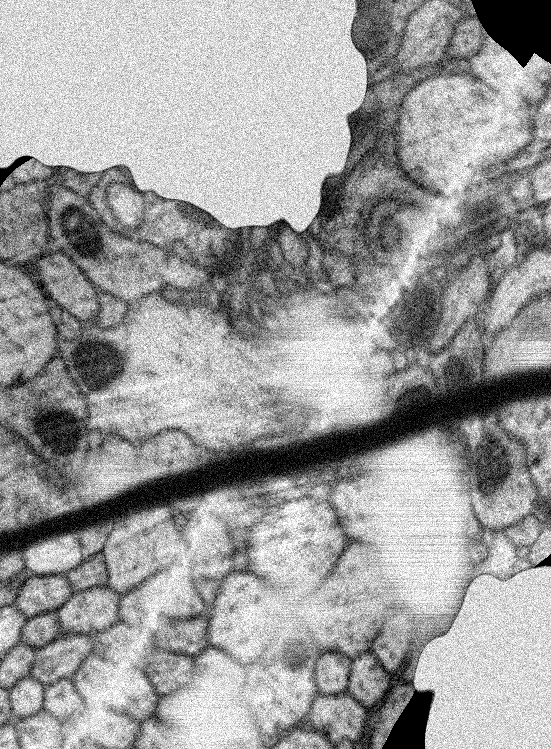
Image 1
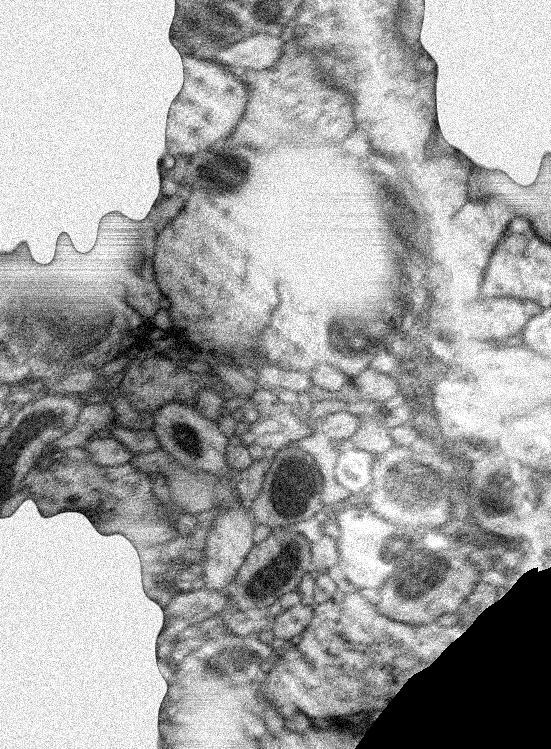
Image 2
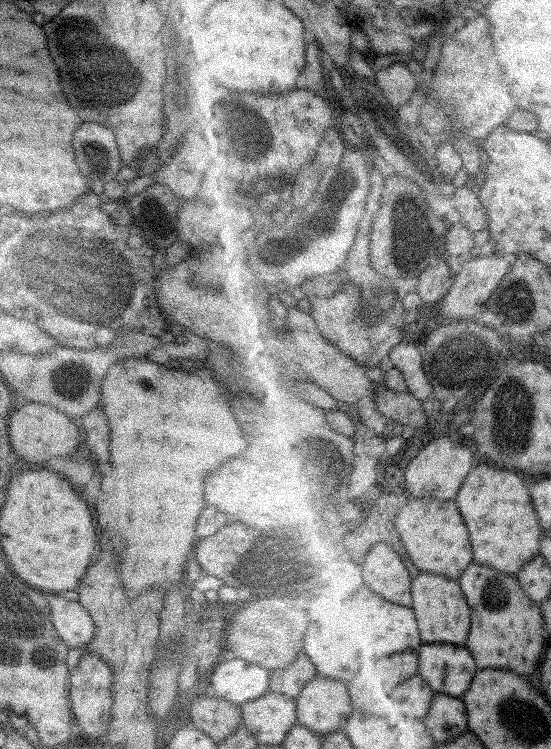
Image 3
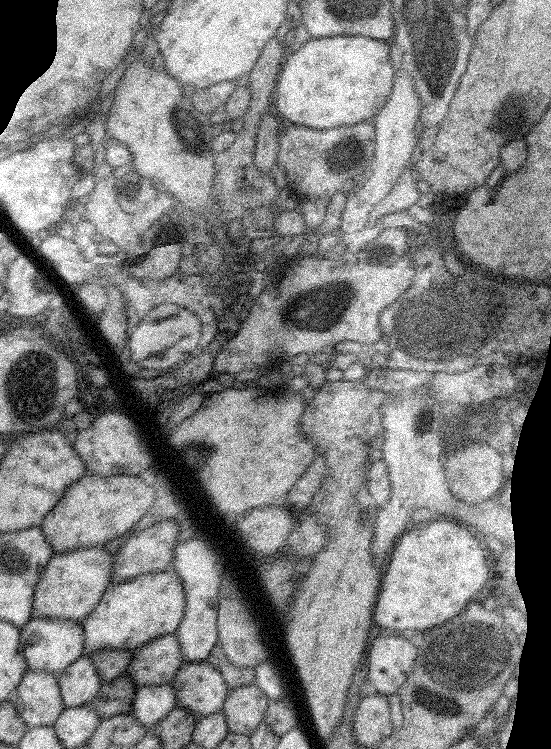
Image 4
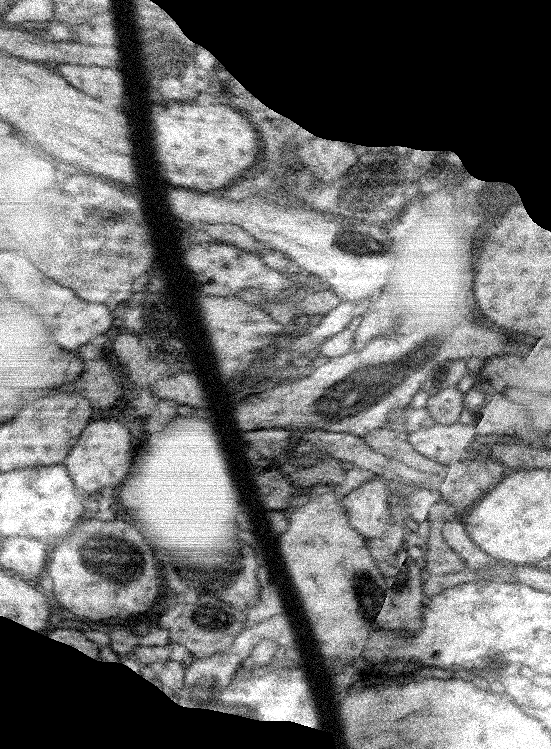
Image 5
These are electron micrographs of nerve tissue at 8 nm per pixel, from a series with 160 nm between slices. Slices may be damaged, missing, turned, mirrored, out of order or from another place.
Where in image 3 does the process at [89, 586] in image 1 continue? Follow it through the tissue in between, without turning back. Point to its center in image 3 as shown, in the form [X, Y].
[288, 681]

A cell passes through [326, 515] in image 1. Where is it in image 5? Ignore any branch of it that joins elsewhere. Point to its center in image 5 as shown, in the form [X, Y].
[43, 431]

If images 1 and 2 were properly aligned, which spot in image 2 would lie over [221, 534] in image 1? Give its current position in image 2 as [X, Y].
[484, 337]

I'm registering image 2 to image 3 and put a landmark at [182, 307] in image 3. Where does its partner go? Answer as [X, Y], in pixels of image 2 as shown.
[155, 362]

